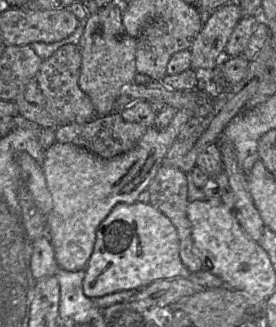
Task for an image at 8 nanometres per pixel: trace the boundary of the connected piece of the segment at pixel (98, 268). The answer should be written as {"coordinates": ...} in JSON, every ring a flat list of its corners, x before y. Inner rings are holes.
{"coordinates":[[118,204,99,224,92,254,85,268,83,293,90,299,115,292,138,291,153,282,185,278,203,289,226,287,224,281,201,270,191,273,179,256,179,238,172,222,151,204]]}

